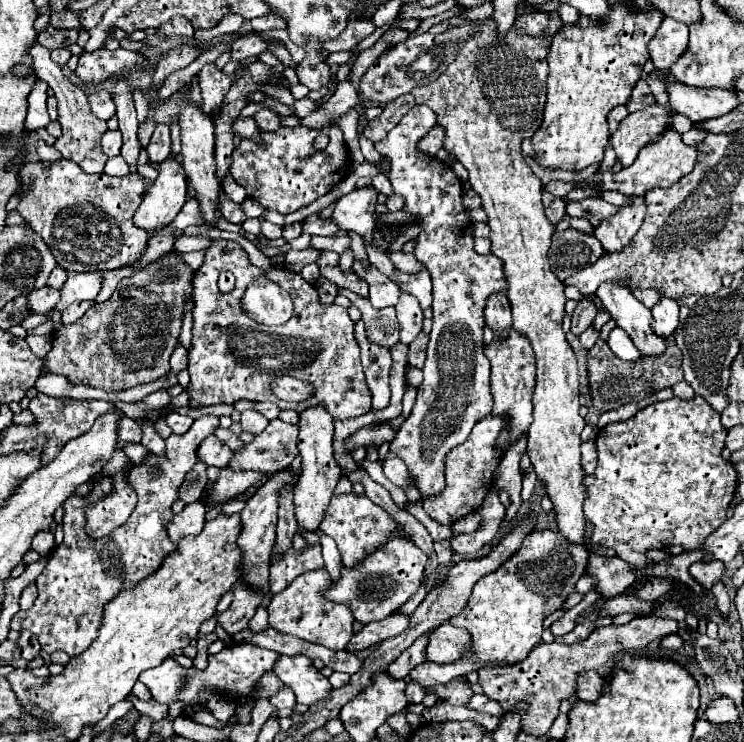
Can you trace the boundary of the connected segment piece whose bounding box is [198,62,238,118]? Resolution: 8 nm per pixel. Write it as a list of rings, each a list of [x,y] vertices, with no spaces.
[[[214,62],[206,64],[200,74],[198,74],[198,84],[202,90],[202,110],[212,116],[218,118],[220,116],[220,108],[222,108],[222,100],[226,96],[226,92],[230,90],[230,86],[238,80],[236,72],[234,74],[224,74],[224,70],[220,70]]]

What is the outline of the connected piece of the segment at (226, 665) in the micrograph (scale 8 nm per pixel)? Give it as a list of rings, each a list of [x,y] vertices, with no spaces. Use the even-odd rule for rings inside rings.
[[[232,644],[232,646],[226,646],[222,652],[210,656],[208,666],[204,670],[198,670],[194,666],[182,668],[174,658],[166,658],[160,666],[144,670],[140,676],[140,682],[148,686],[148,690],[152,692],[152,698],[160,704],[170,706],[174,702],[182,702],[184,704],[182,716],[192,718],[194,712],[206,708],[206,700],[200,698],[202,692],[220,690],[224,698],[228,698],[228,700],[234,698],[234,704],[238,704],[238,706],[252,702],[262,674],[270,672],[272,666],[276,664],[276,660],[278,660],[278,652],[274,652],[274,650],[260,648],[256,644]],[[246,666],[250,670],[244,670]]]

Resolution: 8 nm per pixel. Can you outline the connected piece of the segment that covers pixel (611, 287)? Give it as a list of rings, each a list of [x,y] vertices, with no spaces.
[[[602,284],[596,294],[610,312],[610,318],[616,320],[616,326],[630,336],[642,354],[664,354],[668,340],[652,330],[650,310],[644,308],[628,288],[622,288],[622,284]]]

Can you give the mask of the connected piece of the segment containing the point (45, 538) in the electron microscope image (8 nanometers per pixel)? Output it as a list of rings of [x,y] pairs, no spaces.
[[[40,530],[32,540],[32,549],[41,556],[49,555],[54,546],[54,535],[50,530]]]

